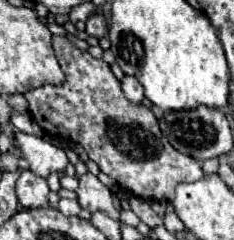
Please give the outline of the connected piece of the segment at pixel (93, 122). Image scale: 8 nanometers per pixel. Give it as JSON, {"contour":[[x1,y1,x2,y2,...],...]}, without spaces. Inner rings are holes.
{"contour":[[53,36,53,50,65,72,65,82,61,86,41,86,25,94,31,118,43,132,81,144,101,172,143,200,173,202,177,184,203,178,201,162,169,144,159,130,155,114,147,106,133,106,125,98,109,64,93,58,89,52,81,52,63,36]]}

